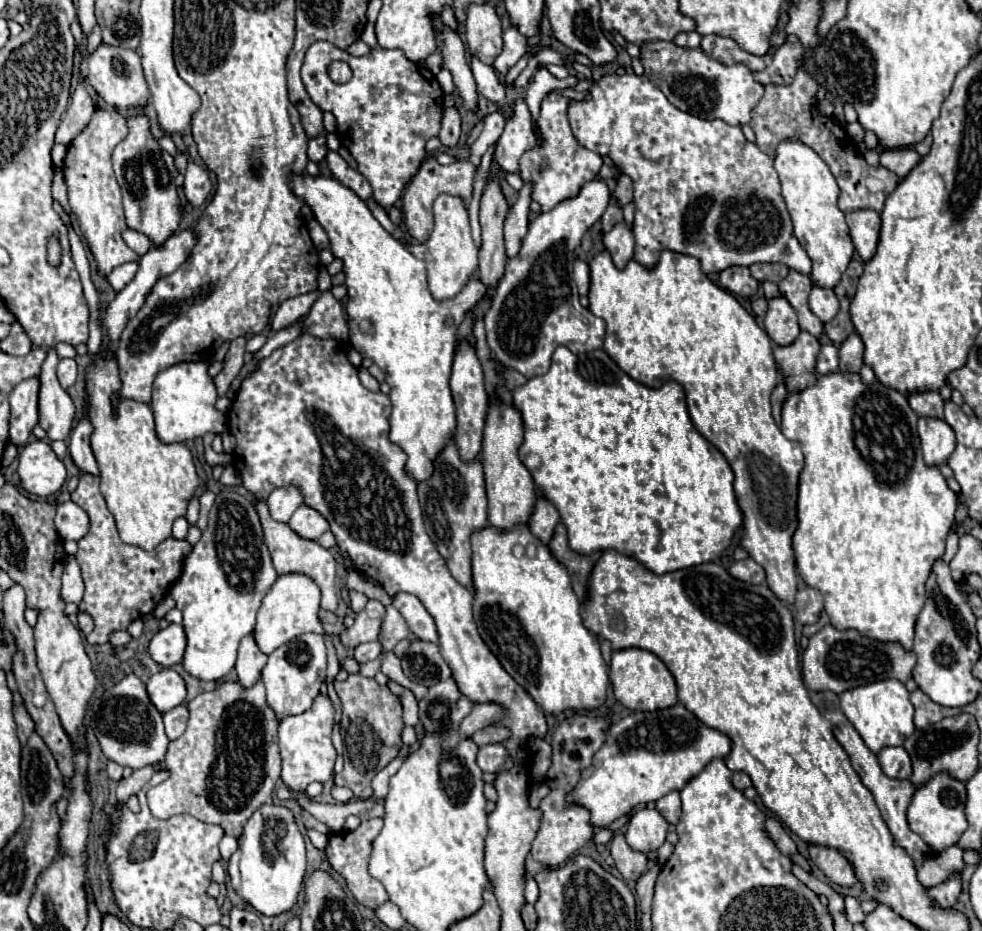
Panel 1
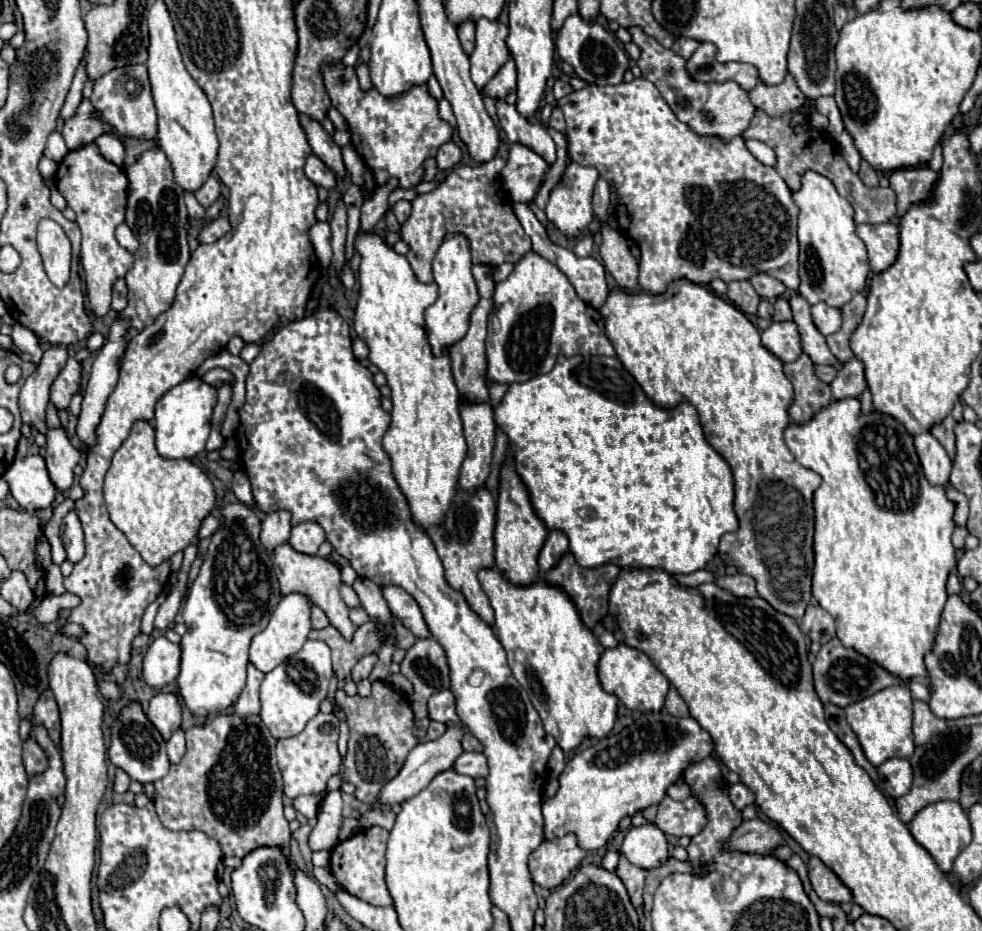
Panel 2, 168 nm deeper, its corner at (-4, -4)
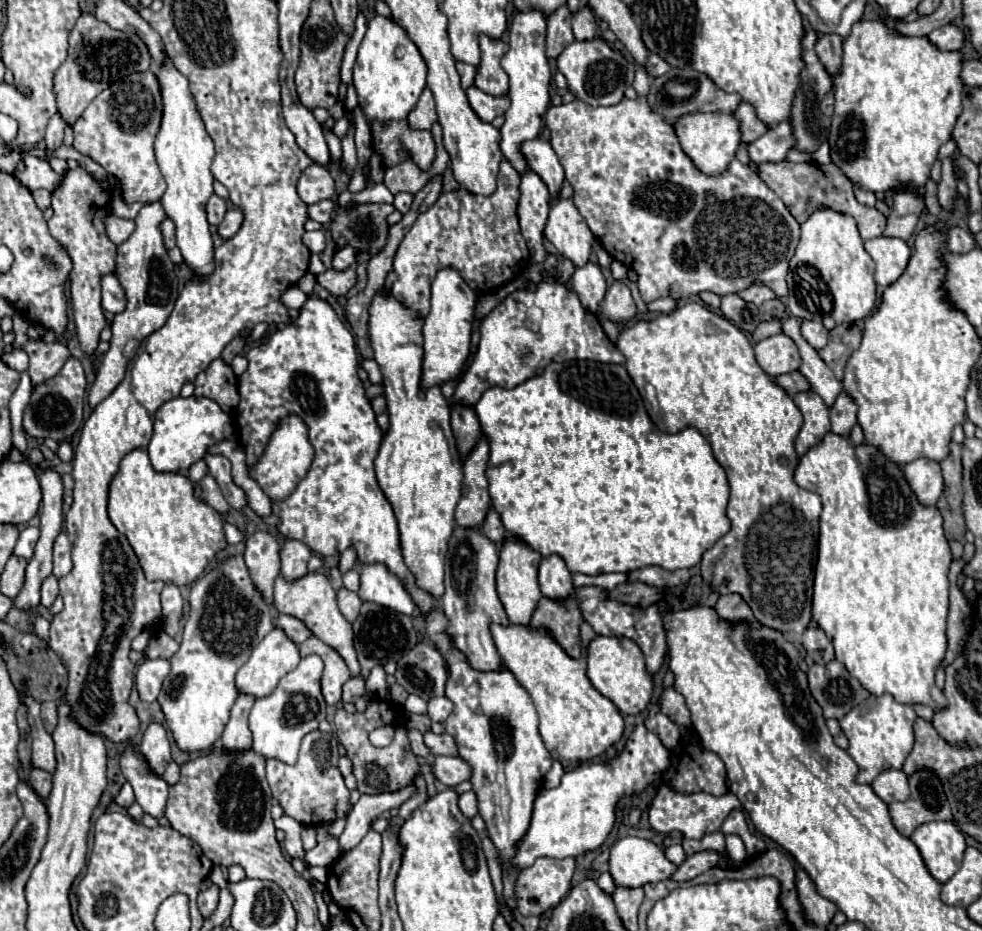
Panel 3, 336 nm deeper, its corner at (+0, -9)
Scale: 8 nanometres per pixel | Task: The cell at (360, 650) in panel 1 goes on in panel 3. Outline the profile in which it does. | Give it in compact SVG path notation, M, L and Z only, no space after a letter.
M354 676L344 684L344 692L342 692L342 702L354 702L358 696L364 694L364 678L362 676Z

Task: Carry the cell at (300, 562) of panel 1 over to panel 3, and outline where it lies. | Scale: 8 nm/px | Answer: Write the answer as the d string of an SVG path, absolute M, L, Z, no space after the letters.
M308 572L306 576L298 580L286 580L282 574L274 580L274 606L280 614L290 614L302 620L316 638L326 642L330 648L334 648L348 664L352 676L360 674L360 664L356 658L356 650L352 644L352 626L346 622L346 618L340 614L336 604L336 592L330 586L330 580L320 572Z

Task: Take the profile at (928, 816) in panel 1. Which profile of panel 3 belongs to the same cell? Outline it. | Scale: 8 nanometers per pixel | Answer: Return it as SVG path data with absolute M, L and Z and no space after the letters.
M934 820L918 826L910 840L918 846L930 874L938 882L946 882L962 864L966 840L962 830L948 820Z

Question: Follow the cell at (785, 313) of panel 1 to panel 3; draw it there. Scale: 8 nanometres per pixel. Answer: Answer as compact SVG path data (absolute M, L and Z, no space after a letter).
M774 334L770 338L756 342L754 354L760 368L774 378L780 374L794 372L800 366L798 348L794 340L790 340L786 334Z

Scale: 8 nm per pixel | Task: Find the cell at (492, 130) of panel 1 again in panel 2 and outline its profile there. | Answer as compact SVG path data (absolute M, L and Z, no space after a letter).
M512 203L512 207L514 207L514 213L518 215L518 221L522 223L526 235L532 239L534 253L540 255L540 257L544 257L546 261L554 263L554 265L568 277L568 281L574 285L578 297L580 297L584 303L592 305L594 309L600 309L600 307L606 303L606 297L608 297L606 271L604 271L602 263L598 263L594 257L584 257L584 259L580 259L580 257L576 257L572 251L568 251L568 249L564 249L564 247L560 247L560 245L554 245L554 243L548 239L546 229L542 227L542 223L536 219L536 215L534 215L526 205L522 205L522 203Z

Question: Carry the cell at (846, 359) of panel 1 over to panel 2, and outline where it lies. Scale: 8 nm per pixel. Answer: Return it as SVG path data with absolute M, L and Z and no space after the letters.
M852 359L844 363L836 375L836 379L830 383L832 387L832 397L834 399L860 399L862 391L866 389L866 379L864 379L864 367L858 363L858 359Z

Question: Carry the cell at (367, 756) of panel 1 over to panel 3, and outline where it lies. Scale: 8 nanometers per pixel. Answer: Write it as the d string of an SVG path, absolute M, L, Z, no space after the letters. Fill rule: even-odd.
M372 700L368 704L368 708L364 712L354 712L348 714L346 710L336 710L334 716L334 730L336 736L340 740L340 744L346 748L346 756L352 762L352 774L356 776L358 782L358 792L360 794L380 794L380 792L394 792L404 788L420 770L414 752L410 750L410 742L408 742L408 732L404 728L402 722L402 712L396 708L392 708L392 704L384 702L384 700ZM376 726L394 726L396 734L392 744L388 744L386 748L376 748L370 744L368 734L376 728Z

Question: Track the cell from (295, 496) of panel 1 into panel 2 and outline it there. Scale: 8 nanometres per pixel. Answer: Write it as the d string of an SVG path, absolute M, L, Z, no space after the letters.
M274 511L274 515L266 515L262 521L260 541L268 555L272 555L278 545L288 543L290 529L290 515L286 515L286 511Z

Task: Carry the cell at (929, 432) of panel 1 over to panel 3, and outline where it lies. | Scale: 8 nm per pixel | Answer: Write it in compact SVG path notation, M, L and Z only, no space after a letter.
M924 456L918 460L912 460L904 466L904 476L910 482L912 490L916 492L918 500L926 506L936 504L938 496L942 494L944 480L940 464L934 460L926 460Z

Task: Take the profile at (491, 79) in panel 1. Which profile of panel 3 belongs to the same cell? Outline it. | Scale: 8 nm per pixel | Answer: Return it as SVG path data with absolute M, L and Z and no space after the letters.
M542 138L526 140L520 144L520 152L524 154L528 168L534 170L544 180L550 194L556 194L564 180L564 170L558 162L556 152L552 150L552 144Z

